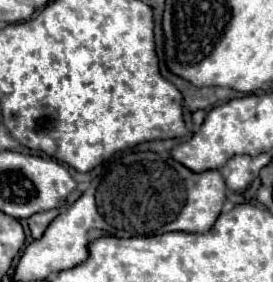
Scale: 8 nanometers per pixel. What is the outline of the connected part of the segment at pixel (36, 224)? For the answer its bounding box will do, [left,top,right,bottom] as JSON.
[27,210,59,240]

